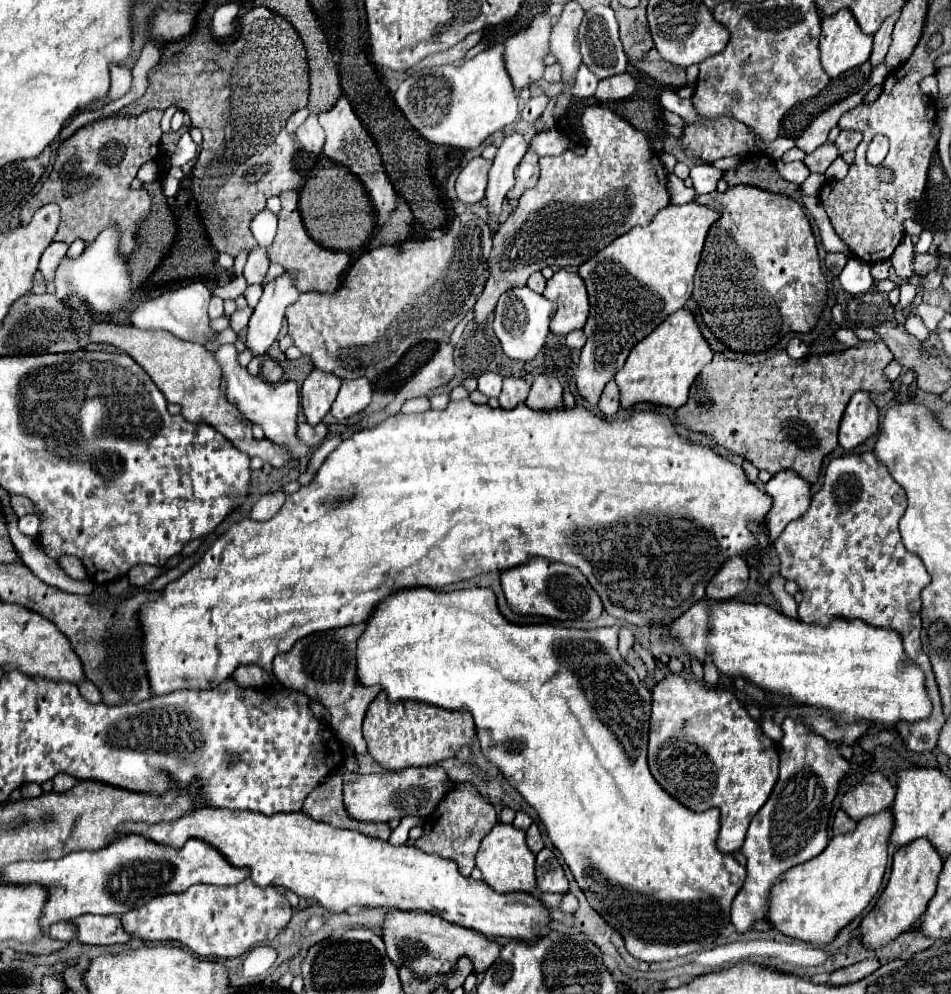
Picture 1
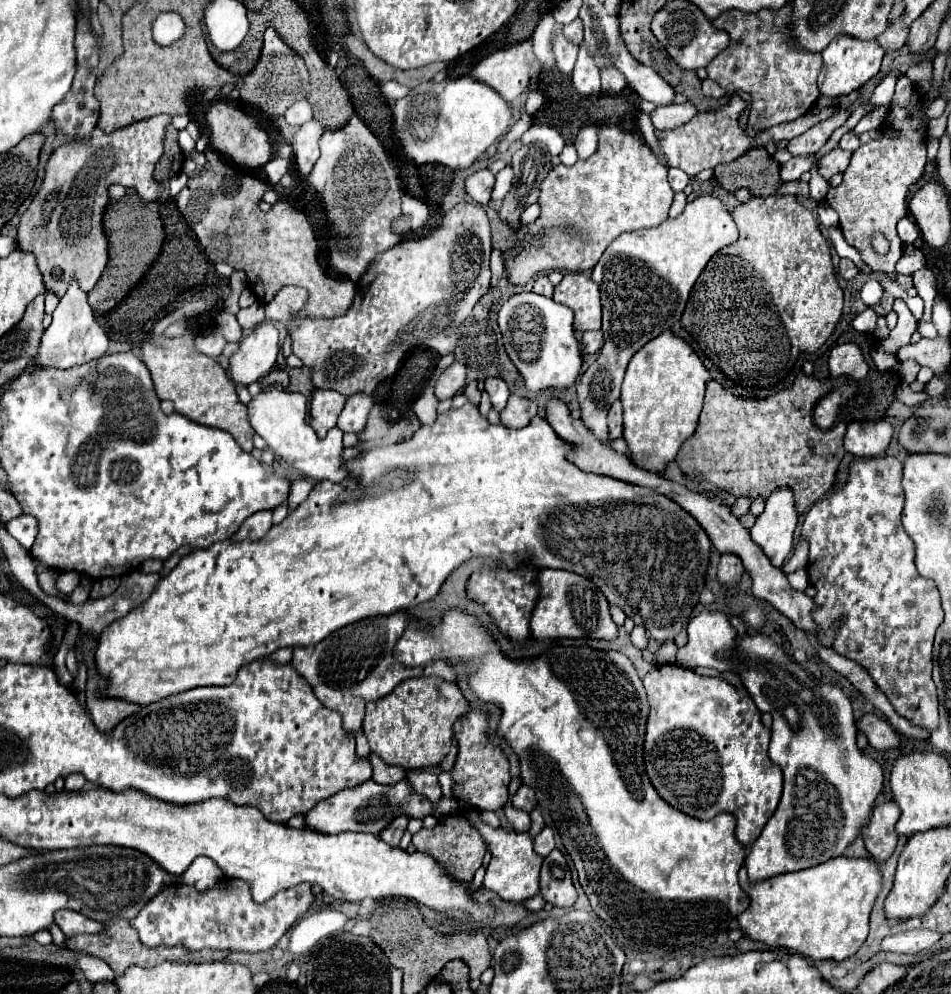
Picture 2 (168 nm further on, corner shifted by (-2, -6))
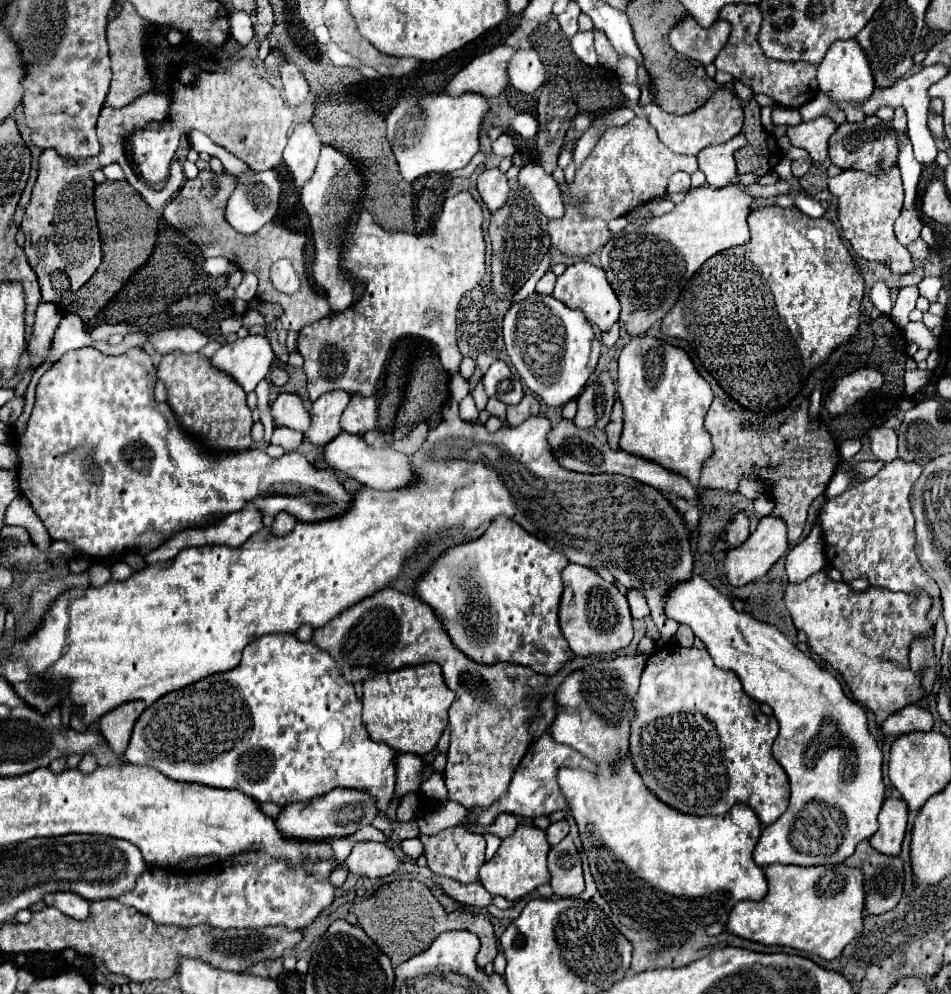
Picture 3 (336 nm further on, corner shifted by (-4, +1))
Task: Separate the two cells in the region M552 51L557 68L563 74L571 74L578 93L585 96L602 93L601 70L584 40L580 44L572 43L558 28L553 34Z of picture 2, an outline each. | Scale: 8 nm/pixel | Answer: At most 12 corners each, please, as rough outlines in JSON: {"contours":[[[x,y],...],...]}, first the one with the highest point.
{"contours":[[[558,28],[553,34],[552,51],[557,68],[571,74],[579,44],[565,38]],[[583,40],[571,72],[585,96],[599,95],[601,70]]]}

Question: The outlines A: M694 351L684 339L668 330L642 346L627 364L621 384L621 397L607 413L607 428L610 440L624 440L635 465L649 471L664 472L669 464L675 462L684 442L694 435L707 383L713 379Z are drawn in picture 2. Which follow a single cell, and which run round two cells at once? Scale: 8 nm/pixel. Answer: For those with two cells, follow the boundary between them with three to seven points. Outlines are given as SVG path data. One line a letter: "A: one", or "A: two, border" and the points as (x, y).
A: two, border (620, 400), (622, 407), (622, 438)

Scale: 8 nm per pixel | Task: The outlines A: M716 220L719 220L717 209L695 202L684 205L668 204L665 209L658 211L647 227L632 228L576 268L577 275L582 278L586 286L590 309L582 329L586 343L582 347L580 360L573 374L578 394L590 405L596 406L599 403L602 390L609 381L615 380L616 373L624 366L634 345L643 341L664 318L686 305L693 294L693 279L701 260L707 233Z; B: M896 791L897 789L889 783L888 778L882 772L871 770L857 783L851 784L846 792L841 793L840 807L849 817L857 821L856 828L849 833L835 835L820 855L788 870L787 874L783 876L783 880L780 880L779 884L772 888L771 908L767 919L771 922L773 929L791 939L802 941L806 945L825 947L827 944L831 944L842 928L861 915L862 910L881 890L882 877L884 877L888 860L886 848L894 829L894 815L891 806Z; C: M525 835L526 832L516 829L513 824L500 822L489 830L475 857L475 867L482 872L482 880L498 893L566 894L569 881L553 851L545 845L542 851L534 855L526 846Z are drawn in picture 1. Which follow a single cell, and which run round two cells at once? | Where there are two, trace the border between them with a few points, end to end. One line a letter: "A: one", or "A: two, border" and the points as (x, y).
A: one
B: two, border (890, 808), (884, 807), (873, 814), (862, 816), (857, 822)
C: two, border (536, 855), (534, 860), (534, 876), (539, 891)

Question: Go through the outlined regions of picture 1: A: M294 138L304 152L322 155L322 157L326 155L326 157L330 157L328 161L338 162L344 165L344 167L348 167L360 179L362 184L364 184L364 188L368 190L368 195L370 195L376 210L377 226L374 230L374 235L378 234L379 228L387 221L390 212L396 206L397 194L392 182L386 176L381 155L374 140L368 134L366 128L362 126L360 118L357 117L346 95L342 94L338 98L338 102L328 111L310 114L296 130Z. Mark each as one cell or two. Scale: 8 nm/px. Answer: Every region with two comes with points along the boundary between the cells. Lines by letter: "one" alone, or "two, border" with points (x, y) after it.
A: two, border (319, 114), (318, 121), (324, 131), (324, 144), (320, 151), (321, 154)

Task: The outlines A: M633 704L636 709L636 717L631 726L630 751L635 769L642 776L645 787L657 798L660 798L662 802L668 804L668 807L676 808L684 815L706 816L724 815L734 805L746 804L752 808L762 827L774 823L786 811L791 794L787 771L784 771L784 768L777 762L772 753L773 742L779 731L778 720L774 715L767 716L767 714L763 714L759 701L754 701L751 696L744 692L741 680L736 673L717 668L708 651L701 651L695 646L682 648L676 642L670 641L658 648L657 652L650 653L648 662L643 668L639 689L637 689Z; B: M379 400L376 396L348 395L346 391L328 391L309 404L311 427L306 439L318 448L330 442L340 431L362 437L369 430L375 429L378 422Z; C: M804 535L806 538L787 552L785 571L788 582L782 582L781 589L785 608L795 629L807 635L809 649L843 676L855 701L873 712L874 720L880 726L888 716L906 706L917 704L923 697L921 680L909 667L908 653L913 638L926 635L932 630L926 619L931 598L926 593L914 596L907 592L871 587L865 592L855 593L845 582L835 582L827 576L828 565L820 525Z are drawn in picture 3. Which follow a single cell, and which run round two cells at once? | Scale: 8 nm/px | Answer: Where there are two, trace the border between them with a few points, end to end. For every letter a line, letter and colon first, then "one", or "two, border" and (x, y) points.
A: one
B: two, border (351, 395), (339, 419), (338, 423), (341, 430)
C: two, border (825, 570), (821, 569), (799, 582), (788, 581)

